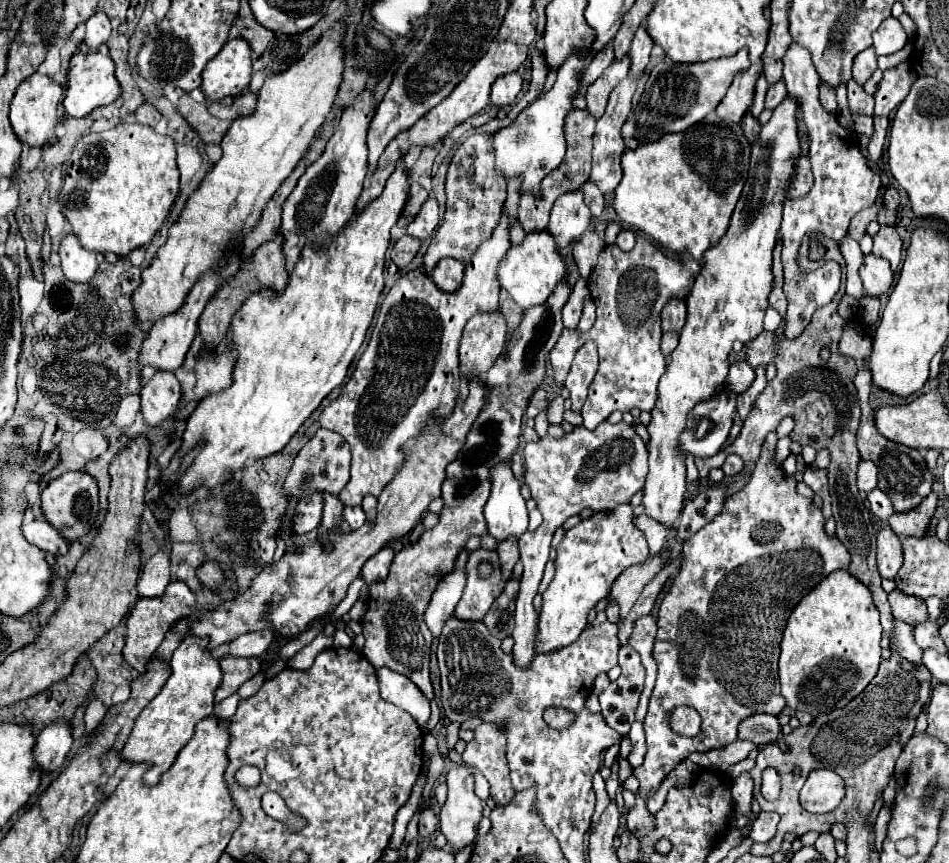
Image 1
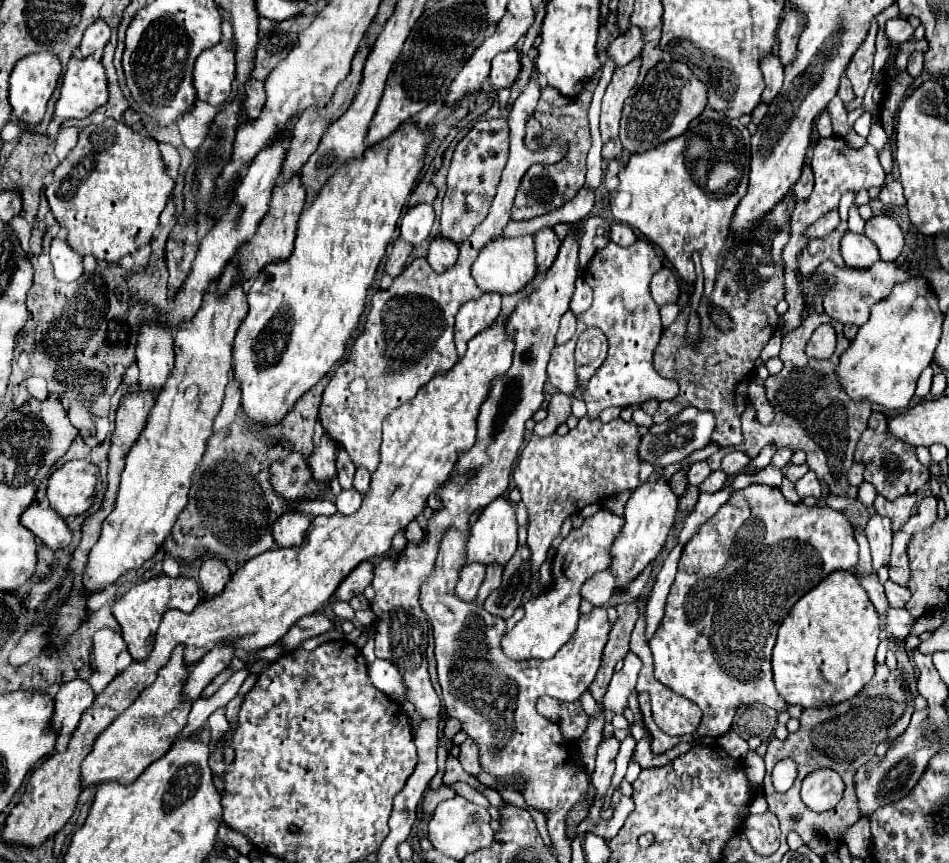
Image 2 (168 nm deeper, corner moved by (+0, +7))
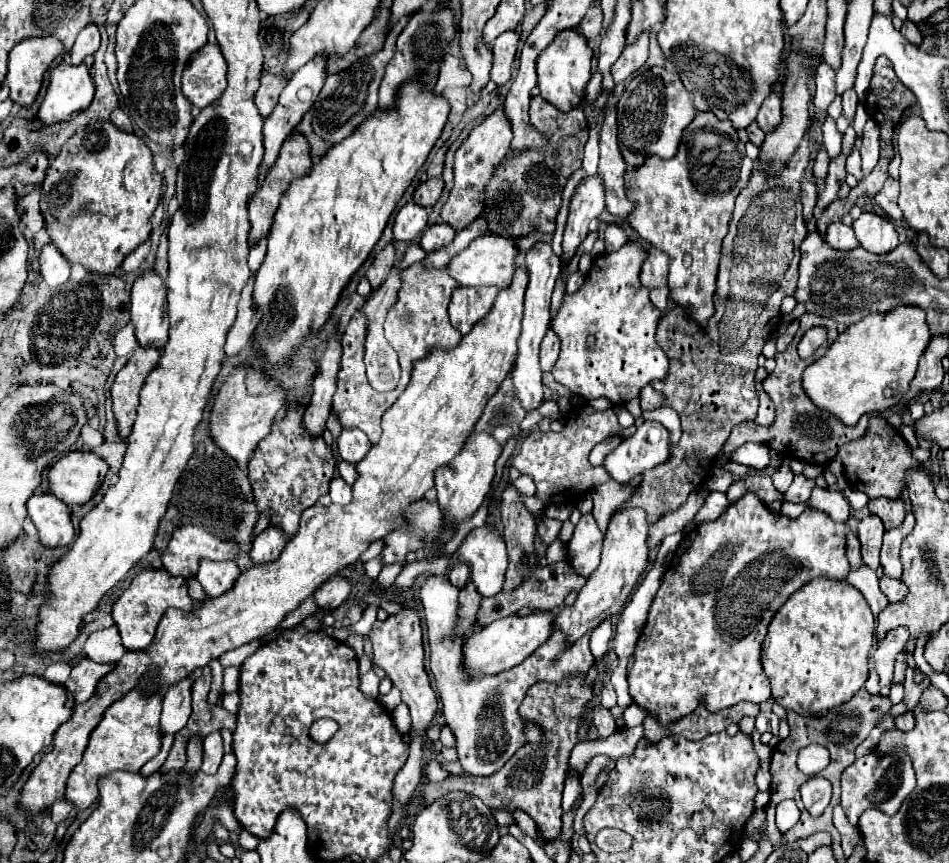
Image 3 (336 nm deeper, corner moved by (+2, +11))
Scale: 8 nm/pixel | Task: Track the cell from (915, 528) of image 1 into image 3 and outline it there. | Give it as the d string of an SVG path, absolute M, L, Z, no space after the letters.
M875 498L867 504L869 512L879 516L885 524L885 530L891 530L899 526L905 518L905 504L903 500L887 500L887 498Z

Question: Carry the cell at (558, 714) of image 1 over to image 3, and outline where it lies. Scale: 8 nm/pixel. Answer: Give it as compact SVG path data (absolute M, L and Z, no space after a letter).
M585 674L565 678L563 682L537 682L527 690L525 700L519 706L519 716L541 728L541 744L521 746L499 772L487 778L475 778L471 775L447 776L443 782L427 782L425 804L435 802L437 798L447 796L449 792L463 790L467 794L479 796L489 808L507 812L519 808L527 812L541 828L543 838L547 842L555 840L561 834L561 794L569 768L569 754L579 742L579 726L585 718L587 708L591 706L591 700L593 688L585 682Z

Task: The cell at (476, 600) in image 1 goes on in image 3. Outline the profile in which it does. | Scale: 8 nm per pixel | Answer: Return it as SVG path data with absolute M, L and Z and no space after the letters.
M457 560L457 562L453 562L453 564L451 564L449 580L451 580L451 584L453 584L453 586L463 588L463 586L467 584L467 580L469 580L469 574L471 574L469 564L467 564L467 562L463 562L463 560Z

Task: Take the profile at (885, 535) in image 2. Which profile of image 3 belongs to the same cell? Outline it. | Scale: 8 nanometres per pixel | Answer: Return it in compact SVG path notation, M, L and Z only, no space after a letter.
M867 516L859 522L859 542L861 542L861 556L863 562L877 570L879 568L879 550L881 550L881 542L883 542L883 522L877 516Z

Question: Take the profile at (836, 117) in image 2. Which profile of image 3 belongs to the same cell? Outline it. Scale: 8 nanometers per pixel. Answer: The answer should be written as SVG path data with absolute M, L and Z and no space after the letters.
M821 62L817 68L817 94L813 104L821 110L827 110L827 106L835 100L835 70L827 66L827 62Z

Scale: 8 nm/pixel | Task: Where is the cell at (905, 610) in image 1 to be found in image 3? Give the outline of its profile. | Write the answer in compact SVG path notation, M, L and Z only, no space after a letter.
M883 576L881 578L881 592L887 596L889 602L899 602L907 596L907 586L901 580L893 580Z

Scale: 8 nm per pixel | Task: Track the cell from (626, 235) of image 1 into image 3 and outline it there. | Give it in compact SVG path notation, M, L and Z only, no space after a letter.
M609 224L607 228L605 228L605 252L609 254L609 252L615 252L615 250L619 250L629 238L627 238L627 234L625 234L625 230L619 226L619 224Z

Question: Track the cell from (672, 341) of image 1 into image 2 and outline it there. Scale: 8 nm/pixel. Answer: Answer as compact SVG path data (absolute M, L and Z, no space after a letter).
M669 304L669 306L661 306L659 310L661 310L661 322L663 322L663 328L669 328L669 326L675 322L677 314L679 314L679 306L677 306L677 304Z

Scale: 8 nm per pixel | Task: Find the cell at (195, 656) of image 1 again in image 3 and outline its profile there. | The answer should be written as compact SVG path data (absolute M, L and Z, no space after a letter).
M131 690L123 698L115 700L107 710L95 732L91 732L89 746L83 754L83 760L73 768L65 800L71 802L77 810L89 808L97 800L97 780L109 772L139 772L139 768L157 756L161 748L161 730L159 730L161 698L159 694L145 696L143 690Z

